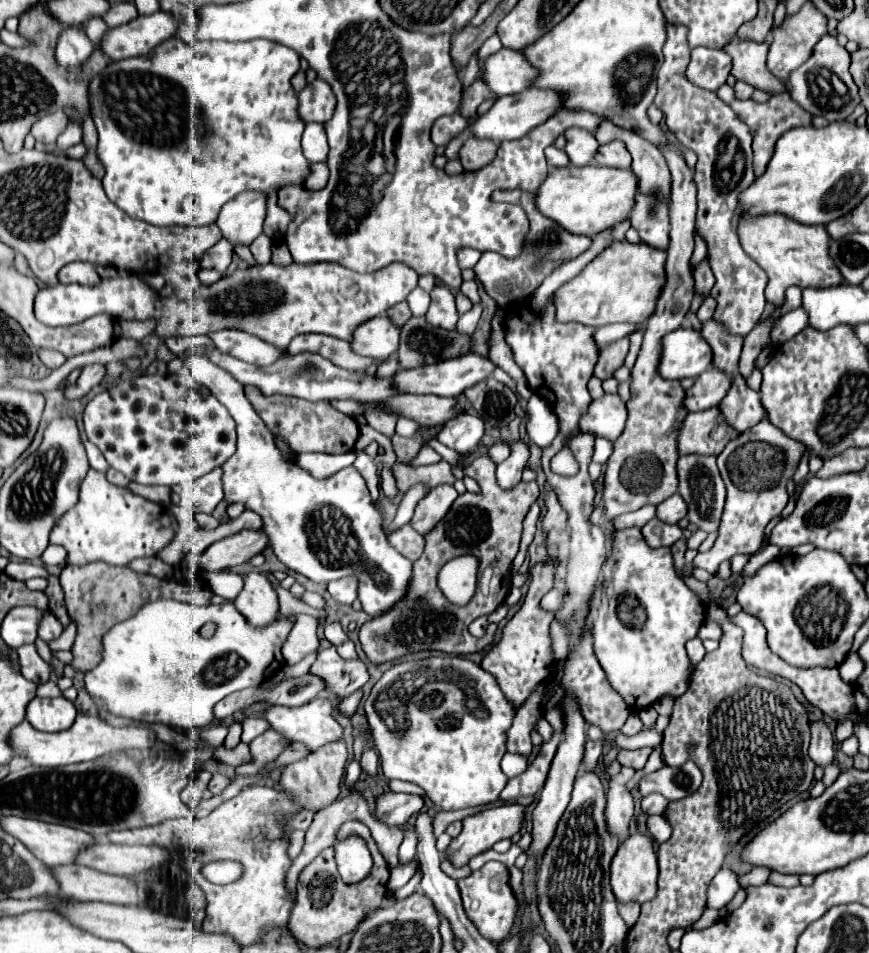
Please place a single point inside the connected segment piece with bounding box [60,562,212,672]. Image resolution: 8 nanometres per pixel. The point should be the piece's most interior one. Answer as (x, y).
(98, 596)

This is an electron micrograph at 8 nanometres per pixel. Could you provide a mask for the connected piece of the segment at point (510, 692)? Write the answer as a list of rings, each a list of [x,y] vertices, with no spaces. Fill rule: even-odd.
[[[550,556],[548,562],[536,562],[530,568],[530,576],[532,580],[520,610],[504,626],[500,642],[496,642],[480,662],[480,666],[496,678],[500,690],[516,708],[520,708],[520,704],[524,704],[540,684],[548,684],[558,668],[558,664],[554,662],[552,636],[550,636],[550,624],[554,620],[554,612],[544,610],[540,606],[540,600],[546,592],[554,588],[556,580],[564,578],[564,566],[556,556]]]

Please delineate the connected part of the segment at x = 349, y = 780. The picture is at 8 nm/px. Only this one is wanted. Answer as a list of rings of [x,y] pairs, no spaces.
[[[352,760],[352,762],[348,764],[348,768],[346,768],[346,780],[344,780],[344,786],[352,790],[352,786],[354,786],[354,782],[358,780],[360,772],[362,772],[362,768],[360,768],[360,762],[358,762],[358,760]]]

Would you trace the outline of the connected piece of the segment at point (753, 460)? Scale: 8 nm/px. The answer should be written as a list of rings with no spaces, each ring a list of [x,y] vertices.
[[[766,418],[724,448],[724,452],[718,456],[718,468],[728,494],[720,524],[720,536],[708,552],[694,558],[698,568],[716,574],[722,560],[730,560],[734,554],[754,554],[762,548],[766,524],[788,504],[786,482],[792,478],[804,448],[806,446],[802,442],[784,436],[784,432],[772,426]]]

